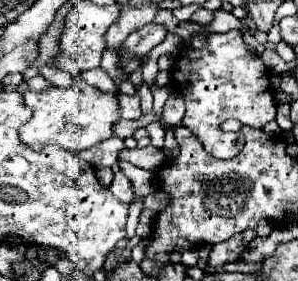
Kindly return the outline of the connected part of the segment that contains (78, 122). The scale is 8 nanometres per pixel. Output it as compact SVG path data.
M80 75L74 87L52 87L48 91L26 91L26 105L34 111L32 119L20 129L20 139L32 149L42 149L48 143L56 143L72 153L90 149L100 141L112 137L112 127L120 119L120 103L114 95L102 93L100 89L88 85Z

